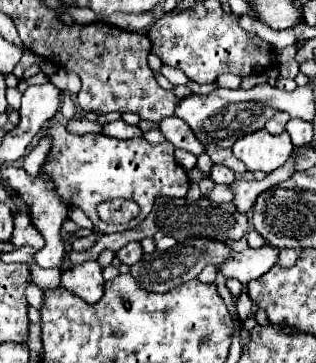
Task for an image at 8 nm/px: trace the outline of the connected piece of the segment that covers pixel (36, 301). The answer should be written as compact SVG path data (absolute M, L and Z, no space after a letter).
M31 282L31 285L27 287L27 301L29 301L29 305L35 307L35 309L43 309L43 307L45 307L43 291L41 291L34 282Z

